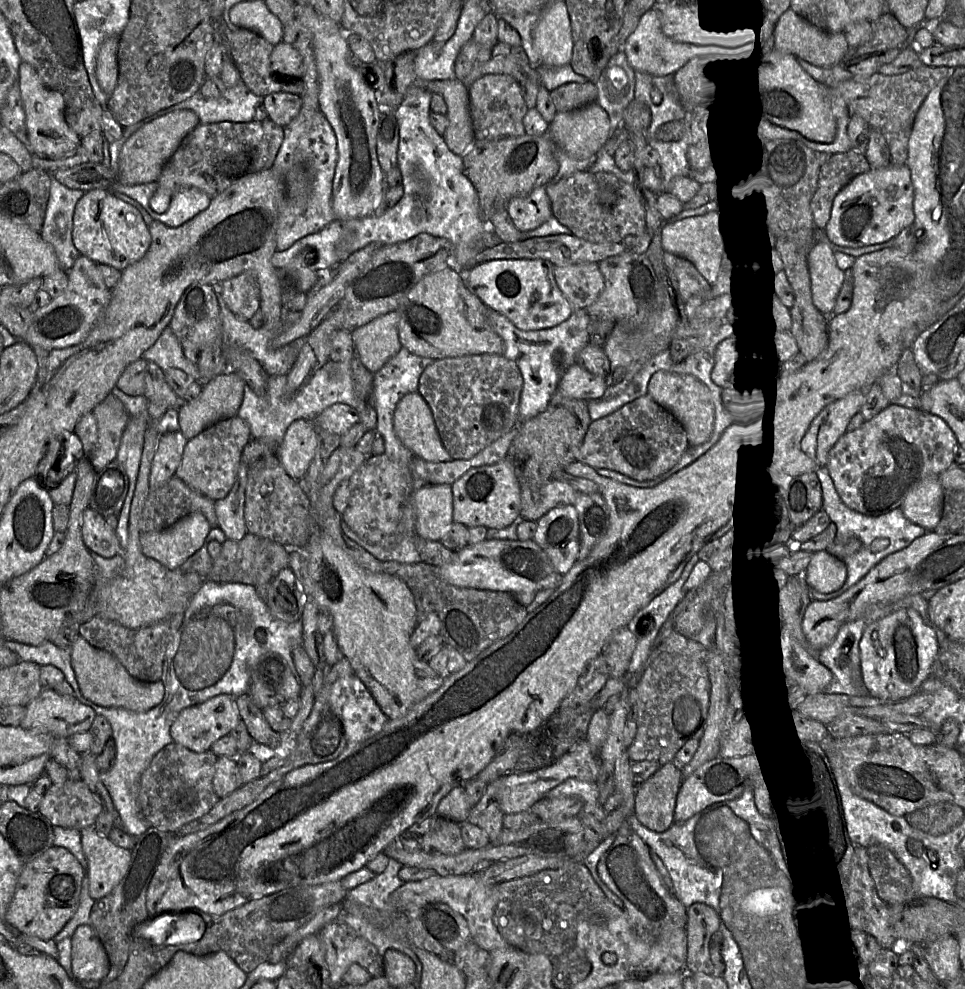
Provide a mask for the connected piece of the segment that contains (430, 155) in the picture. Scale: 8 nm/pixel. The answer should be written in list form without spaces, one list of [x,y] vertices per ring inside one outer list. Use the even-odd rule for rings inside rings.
[[[412,87],[395,108],[400,139],[397,166],[402,174],[403,196],[381,216],[334,220],[324,227],[315,248],[307,247],[283,269],[296,292],[307,294],[317,282],[320,273],[345,261],[351,254],[370,243],[390,245],[408,241],[421,233],[448,239],[453,245],[451,266],[459,271],[474,267],[474,258],[481,248],[481,236],[490,228],[484,218],[478,193],[464,172],[462,156],[452,152],[430,123],[432,92],[425,87]]]

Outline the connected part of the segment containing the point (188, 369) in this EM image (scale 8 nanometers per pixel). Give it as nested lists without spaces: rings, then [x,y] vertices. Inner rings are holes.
[[[169,326],[162,331],[156,342],[145,350],[142,358],[155,363],[163,372],[170,368],[178,368],[191,380],[203,385],[197,364],[186,358],[180,341]]]

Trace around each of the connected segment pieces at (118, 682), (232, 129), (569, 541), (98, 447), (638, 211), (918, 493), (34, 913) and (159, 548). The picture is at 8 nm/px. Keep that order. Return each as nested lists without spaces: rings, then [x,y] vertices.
[[[80,635],[71,648],[71,665],[82,695],[98,706],[146,712],[157,706],[164,697],[161,680],[153,683],[138,680],[112,654],[91,646]]]
[[[270,119],[245,123],[218,122],[199,124],[182,140],[172,157],[165,163],[157,179],[158,187],[150,199],[151,208],[164,213],[169,208],[173,193],[181,187],[195,187],[211,198],[223,192],[237,180],[273,167],[284,138],[284,128]]]
[[[574,505],[551,509],[537,521],[533,537],[548,556],[554,569],[566,574],[578,560],[579,520]]]
[[[111,391],[77,422],[74,433],[96,472],[116,459],[129,418],[124,404]]]
[[[574,171],[563,176],[557,183],[548,183],[546,185],[547,194],[551,201],[553,215],[566,227],[572,234],[586,239],[591,242],[622,242],[629,235],[641,235],[646,229],[646,209],[639,196],[636,184],[626,183],[609,172],[590,172],[590,171]]]
[[[939,476],[928,477],[915,484],[907,493],[900,508],[911,522],[933,531],[941,519],[943,488]]]
[[[52,846],[22,869],[5,923],[18,934],[53,939],[75,914],[84,876],[79,861],[65,848]]]
[[[194,512],[165,530],[141,533],[141,552],[168,569],[178,569],[201,548],[210,529],[206,517]]]

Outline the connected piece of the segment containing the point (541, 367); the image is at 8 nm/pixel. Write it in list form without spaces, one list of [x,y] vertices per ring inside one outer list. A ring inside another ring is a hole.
[[[488,308],[489,327],[494,330],[504,342],[503,356],[514,361],[523,377],[523,388],[519,405],[519,421],[524,421],[544,411],[558,389],[562,373],[576,364],[578,353],[590,343],[589,325],[591,317],[586,309],[574,309],[568,319],[559,325],[540,329],[522,330],[505,315]],[[555,354],[560,354],[559,365]]]

